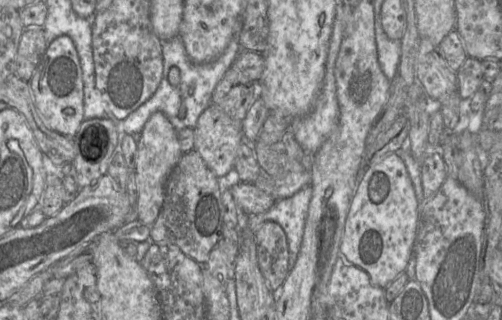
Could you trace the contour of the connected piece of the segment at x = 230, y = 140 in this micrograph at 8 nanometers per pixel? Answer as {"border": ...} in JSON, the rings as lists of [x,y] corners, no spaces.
{"border":[[[212,103],[201,113],[194,127],[194,150],[200,154],[217,177],[226,175],[234,168],[237,151],[243,141],[245,140],[241,122],[233,120],[221,108]]]}

